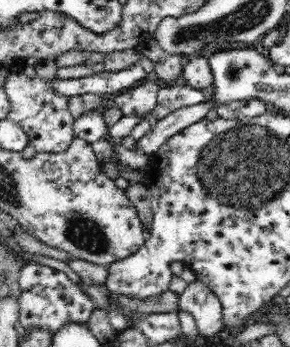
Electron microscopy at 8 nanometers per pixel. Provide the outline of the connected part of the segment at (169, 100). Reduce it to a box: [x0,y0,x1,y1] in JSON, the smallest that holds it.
[147,82,210,123]

